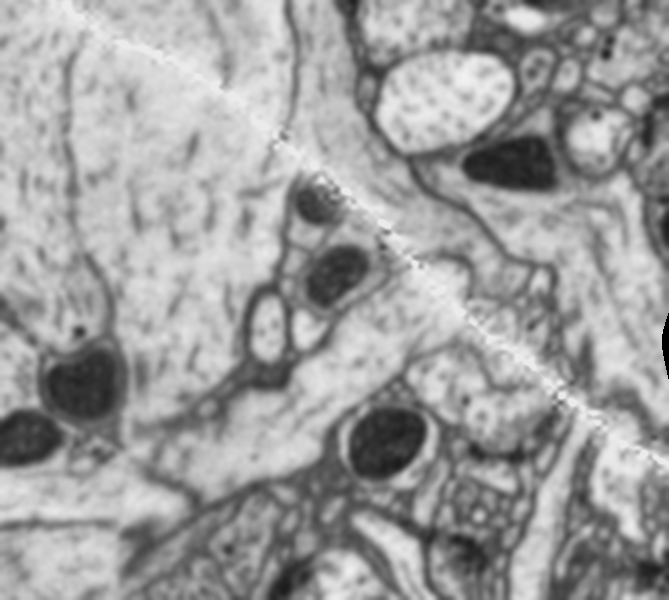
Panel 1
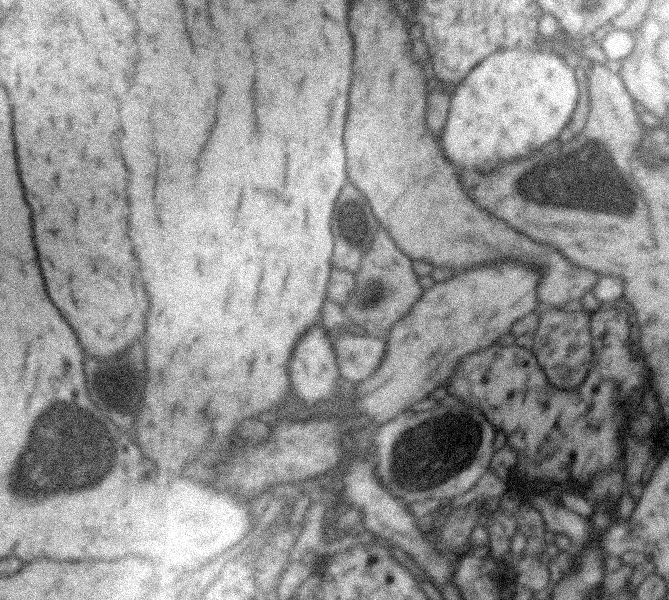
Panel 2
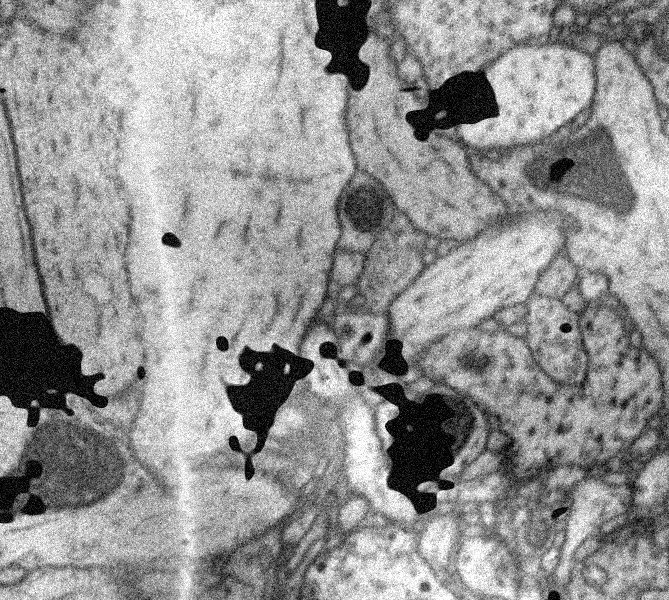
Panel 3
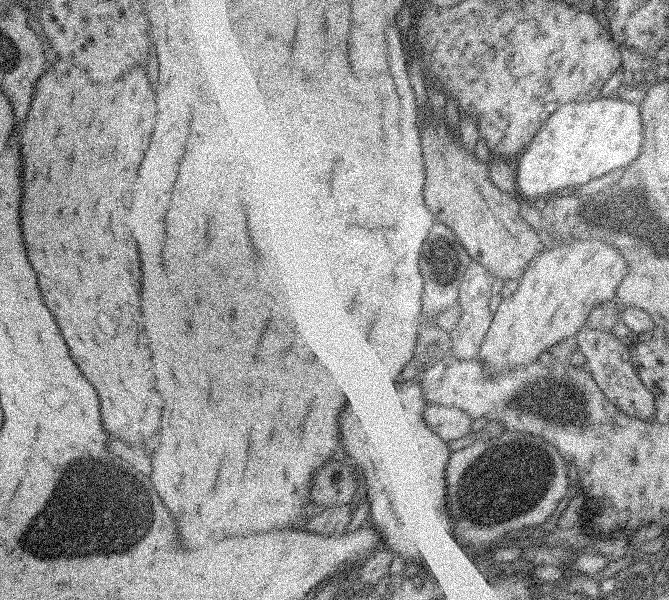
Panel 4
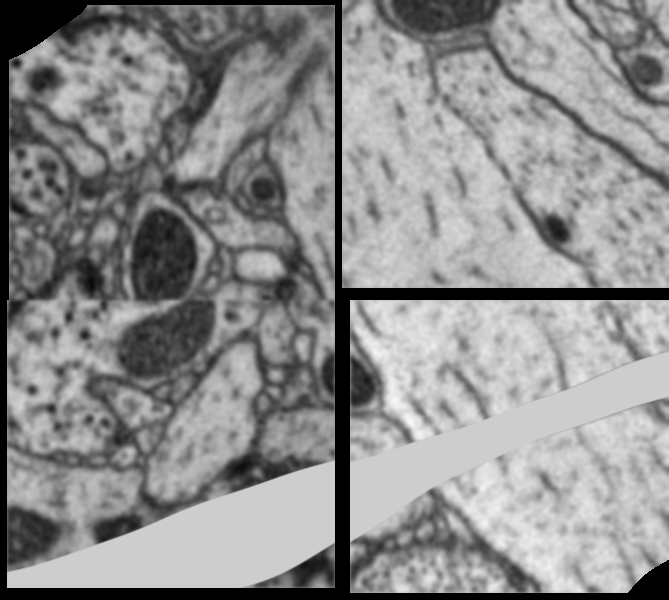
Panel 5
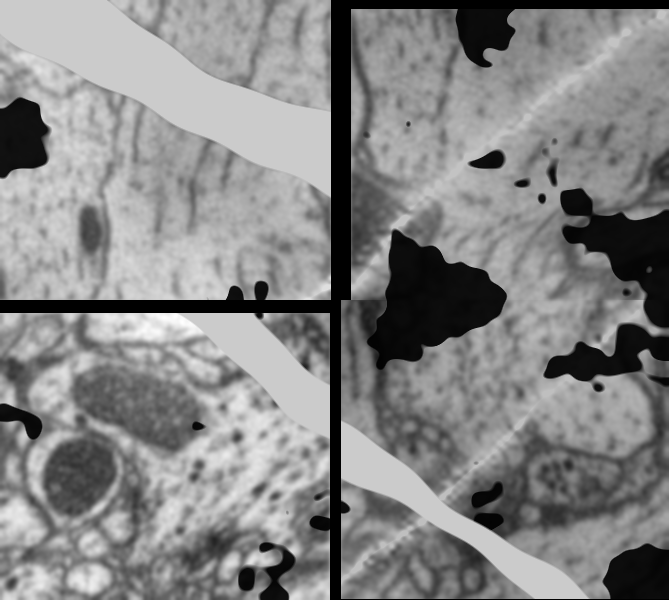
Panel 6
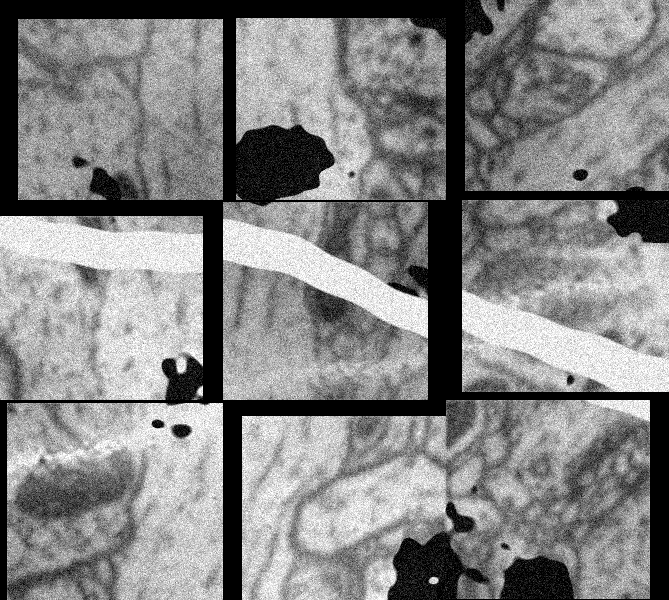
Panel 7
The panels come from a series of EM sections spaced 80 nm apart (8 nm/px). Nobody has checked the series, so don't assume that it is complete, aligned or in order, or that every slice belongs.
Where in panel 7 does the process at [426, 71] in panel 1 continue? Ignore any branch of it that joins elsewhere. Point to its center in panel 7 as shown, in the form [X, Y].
[607, 12]

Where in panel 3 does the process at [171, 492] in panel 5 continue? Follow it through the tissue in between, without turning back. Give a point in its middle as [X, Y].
[500, 270]

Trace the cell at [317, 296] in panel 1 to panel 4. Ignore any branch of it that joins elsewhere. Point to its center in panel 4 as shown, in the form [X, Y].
[477, 287]

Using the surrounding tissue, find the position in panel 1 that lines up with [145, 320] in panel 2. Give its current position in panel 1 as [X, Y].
[101, 325]

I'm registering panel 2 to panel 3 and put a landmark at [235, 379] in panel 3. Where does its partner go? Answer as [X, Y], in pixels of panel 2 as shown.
[223, 393]

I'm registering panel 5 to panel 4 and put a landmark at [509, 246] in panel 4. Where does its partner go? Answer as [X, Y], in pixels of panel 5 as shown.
[282, 433]

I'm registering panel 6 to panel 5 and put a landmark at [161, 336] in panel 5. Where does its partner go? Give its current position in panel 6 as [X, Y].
[133, 410]

